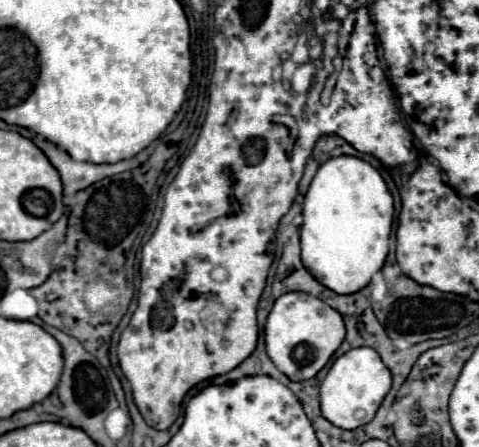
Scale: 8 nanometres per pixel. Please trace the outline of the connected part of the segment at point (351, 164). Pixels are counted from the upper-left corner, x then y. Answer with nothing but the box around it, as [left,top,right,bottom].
[301,156,393,294]

